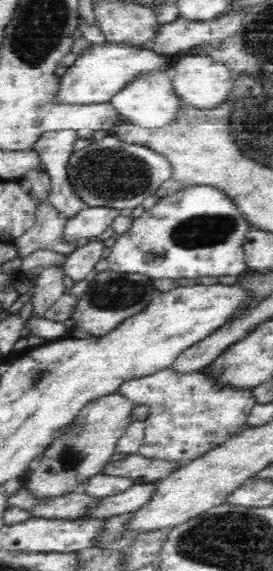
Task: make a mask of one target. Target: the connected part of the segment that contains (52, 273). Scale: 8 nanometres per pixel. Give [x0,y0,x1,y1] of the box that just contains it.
[27,266,67,323]

